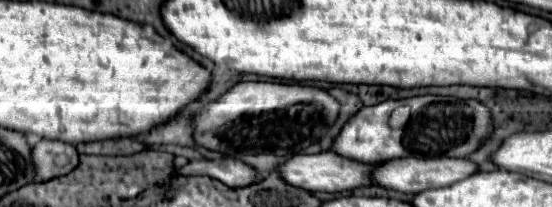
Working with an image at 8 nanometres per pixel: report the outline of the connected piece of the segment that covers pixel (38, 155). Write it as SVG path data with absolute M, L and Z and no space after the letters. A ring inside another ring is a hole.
M40 140L34 148L34 164L38 168L38 180L52 180L54 176L64 176L72 172L80 154L74 144L58 142L58 140Z

